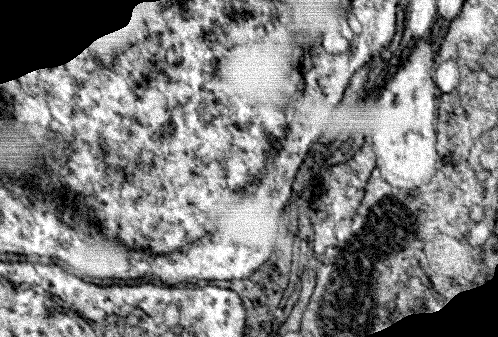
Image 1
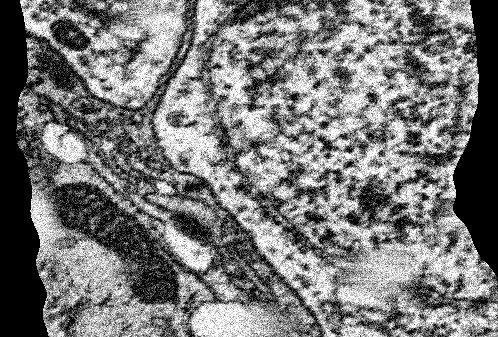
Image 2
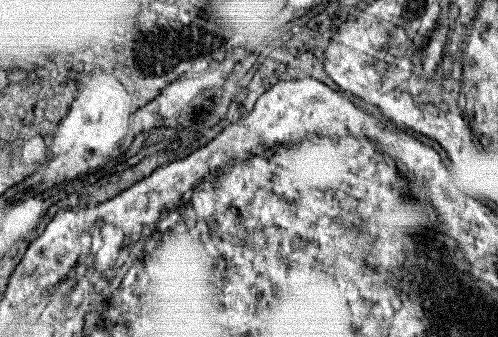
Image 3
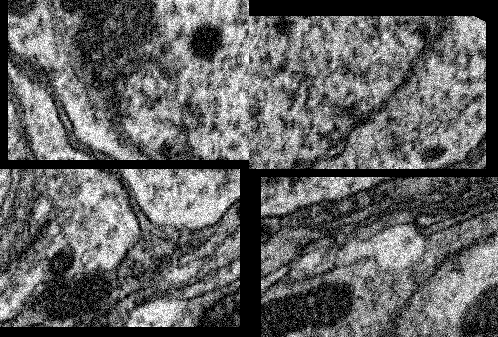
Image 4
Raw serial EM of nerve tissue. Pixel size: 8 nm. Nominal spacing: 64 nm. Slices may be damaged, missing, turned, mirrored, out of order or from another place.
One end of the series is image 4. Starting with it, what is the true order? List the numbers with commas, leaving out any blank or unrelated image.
4, 2, 3, 1

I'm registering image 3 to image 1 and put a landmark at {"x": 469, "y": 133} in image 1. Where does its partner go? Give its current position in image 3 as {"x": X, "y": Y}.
{"x": 41, "y": 89}

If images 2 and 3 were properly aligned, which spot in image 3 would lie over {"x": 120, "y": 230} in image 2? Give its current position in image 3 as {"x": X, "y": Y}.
{"x": 209, "y": 31}

